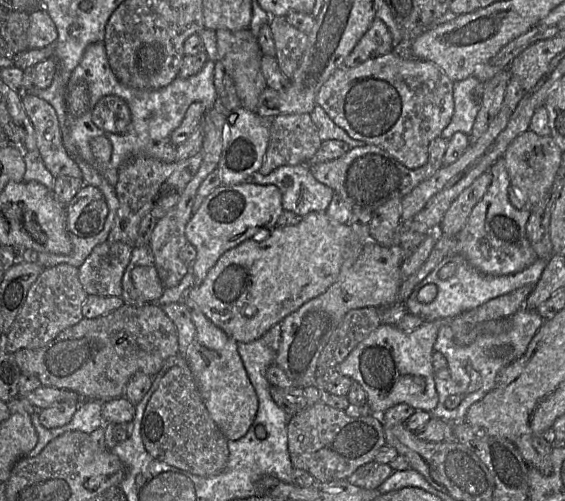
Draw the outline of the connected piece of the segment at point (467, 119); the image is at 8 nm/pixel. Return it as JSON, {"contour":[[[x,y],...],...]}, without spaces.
{"contour":[[[474,76],[454,82],[454,113],[440,137],[448,141],[456,132],[469,136],[481,106],[484,83]]]}

